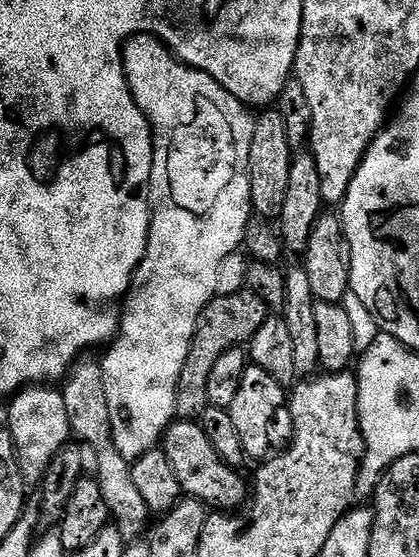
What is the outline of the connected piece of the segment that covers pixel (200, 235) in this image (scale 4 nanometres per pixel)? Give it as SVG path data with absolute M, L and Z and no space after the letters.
M137 33L129 37L122 47L122 66L126 72L126 82L134 102L144 111L144 115L150 124L150 131L154 134L154 166L150 176L148 192L150 195L150 234L148 235L148 247L144 251L144 259L138 264L138 270L134 272L134 278L130 281L130 289L124 298L122 316L118 322L118 336L105 350L106 357L101 358L102 374L104 375L104 395L108 395L108 415L112 415L112 435L114 446L120 455L127 459L137 459L147 453L149 449L159 448L160 442L166 436L166 429L176 417L176 387L180 383L180 371L184 371L184 363L188 359L190 344L196 331L196 323L204 311L204 307L216 295L216 271L220 268L220 262L233 253L243 248L245 231L252 220L252 210L249 195L249 151L252 144L252 131L254 130L255 114L240 99L236 99L212 75L204 71L194 69L178 60L170 48L157 37L151 37L149 33Z

